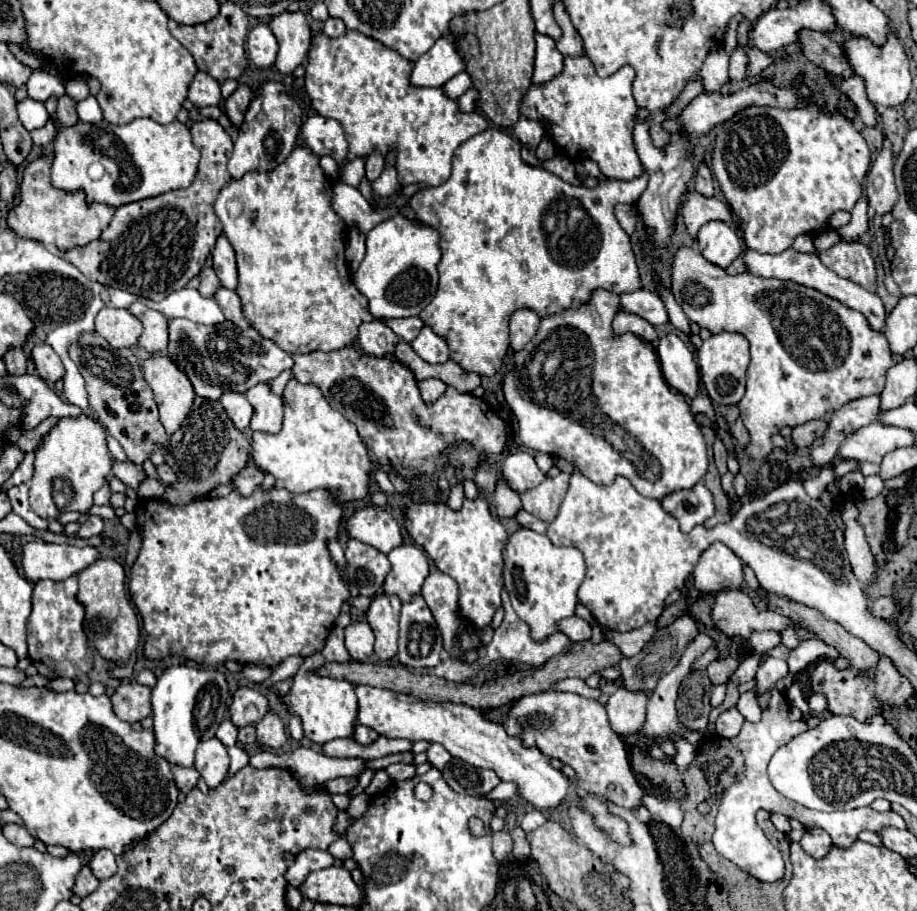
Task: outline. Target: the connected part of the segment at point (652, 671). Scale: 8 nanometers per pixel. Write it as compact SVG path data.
M684 615L680 619L680 627L678 627L678 621L674 621L670 627L658 629L654 633L654 637L644 645L644 649L638 655L624 657L618 663L618 669L622 673L622 687L624 689L648 689L648 697L650 697L652 689L656 689L656 681L660 681L660 677L664 677L664 673L670 673L676 667L676 663L684 655L684 649L694 641L694 637L698 633L700 631L698 631L696 621L688 615Z

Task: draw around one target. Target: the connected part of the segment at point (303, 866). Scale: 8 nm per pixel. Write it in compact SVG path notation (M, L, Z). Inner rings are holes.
M304 849L294 857L294 863L288 867L288 871L284 873L286 881L294 887L300 887L300 883L304 881L304 877L310 871L318 871L324 867L330 867L334 863L334 857L328 851L322 849Z

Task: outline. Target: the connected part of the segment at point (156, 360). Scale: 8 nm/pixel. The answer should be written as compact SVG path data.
M148 357L142 363L144 379L154 391L154 399L160 411L160 423L166 433L172 435L180 429L182 421L192 409L192 401L196 397L190 379L176 367L176 363L168 357Z

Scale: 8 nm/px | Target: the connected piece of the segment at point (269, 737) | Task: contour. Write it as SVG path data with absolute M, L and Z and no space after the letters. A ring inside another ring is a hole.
M268 711L266 717L256 725L256 737L262 749L280 749L286 743L286 731L276 713Z

